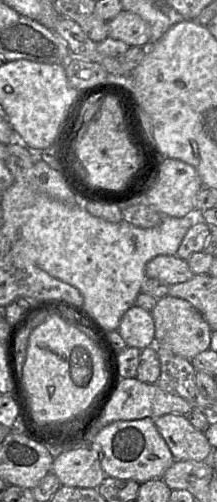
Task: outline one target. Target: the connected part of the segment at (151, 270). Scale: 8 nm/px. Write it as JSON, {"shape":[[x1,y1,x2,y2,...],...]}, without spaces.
{"shape":[[158,255,145,265,147,278,155,278,169,285,190,280,194,274,186,260,177,255]]}

